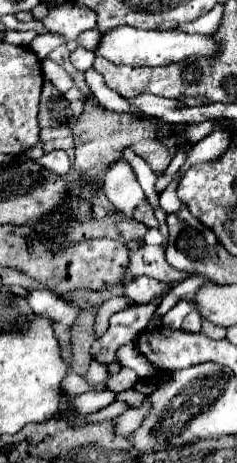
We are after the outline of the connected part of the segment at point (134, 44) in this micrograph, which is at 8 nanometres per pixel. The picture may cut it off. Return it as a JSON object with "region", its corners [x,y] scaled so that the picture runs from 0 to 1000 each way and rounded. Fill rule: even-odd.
{"region":[[[494,56],[451,65],[426,78],[426,95],[401,112],[435,125],[468,130],[477,138],[536,138],[536,143],[705,143],[705,138],[755,138],[789,125],[857,121],[857,125],[916,125],[932,117],[932,104],[899,78],[857,73],[797,73],[764,65],[578,65],[553,56]]]}

